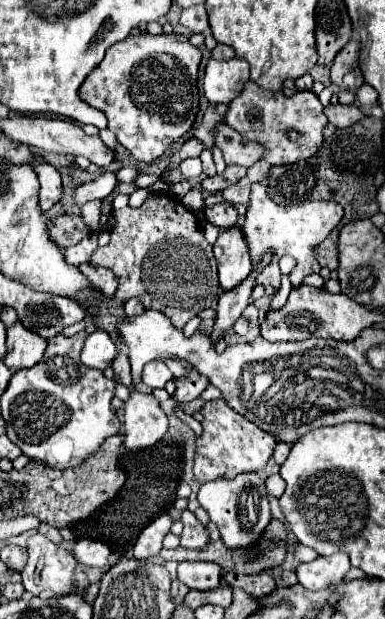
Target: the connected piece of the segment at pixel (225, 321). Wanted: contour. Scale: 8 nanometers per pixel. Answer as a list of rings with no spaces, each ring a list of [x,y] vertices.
[[[251,272],[249,278],[241,286],[237,286],[237,290],[229,290],[219,296],[215,326],[209,332],[209,338],[213,344],[217,344],[219,338],[223,338],[233,328],[235,320],[251,304],[251,290],[255,286],[255,276],[257,276],[257,272]]]

